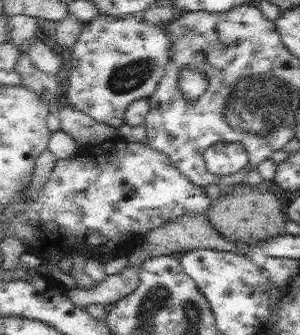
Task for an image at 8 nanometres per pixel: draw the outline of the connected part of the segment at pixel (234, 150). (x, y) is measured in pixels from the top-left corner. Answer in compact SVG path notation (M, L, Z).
M218 141L206 155L206 165L214 175L232 175L250 163L250 154L242 142Z

